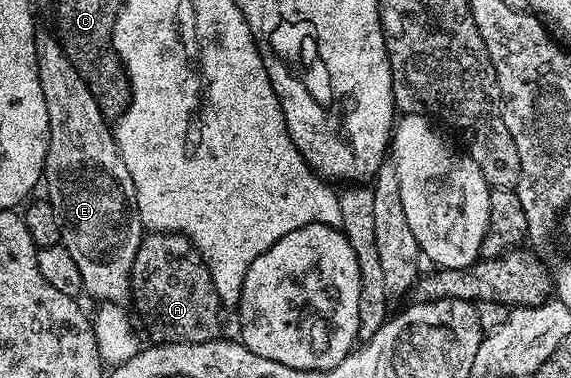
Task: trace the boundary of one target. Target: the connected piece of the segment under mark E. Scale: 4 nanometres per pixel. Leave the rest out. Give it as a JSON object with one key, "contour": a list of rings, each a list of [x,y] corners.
{"contour":[[[43,30],[36,34],[35,44],[41,93],[45,93],[45,109],[49,109],[49,149],[43,166],[45,187],[47,183],[45,198],[53,205],[53,213],[59,222],[59,242],[69,249],[69,255],[77,261],[77,269],[81,269],[83,291],[91,294],[95,301],[119,305],[122,299],[127,301],[131,298],[131,270],[145,234],[139,210],[135,207],[133,177],[129,177],[129,169],[125,169],[125,161],[121,161],[108,120],[97,105],[89,85],[63,52],[63,44],[52,32],[50,35]]]}

